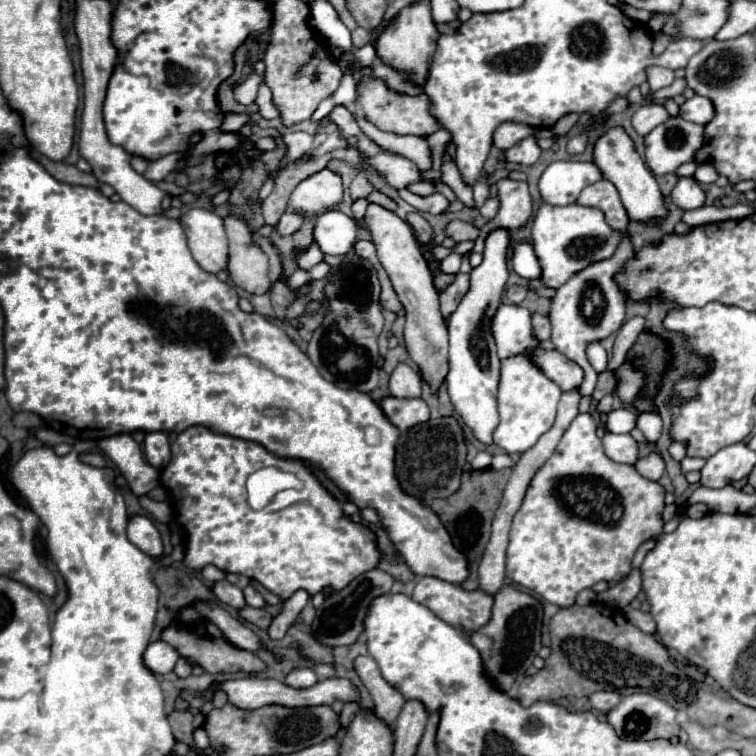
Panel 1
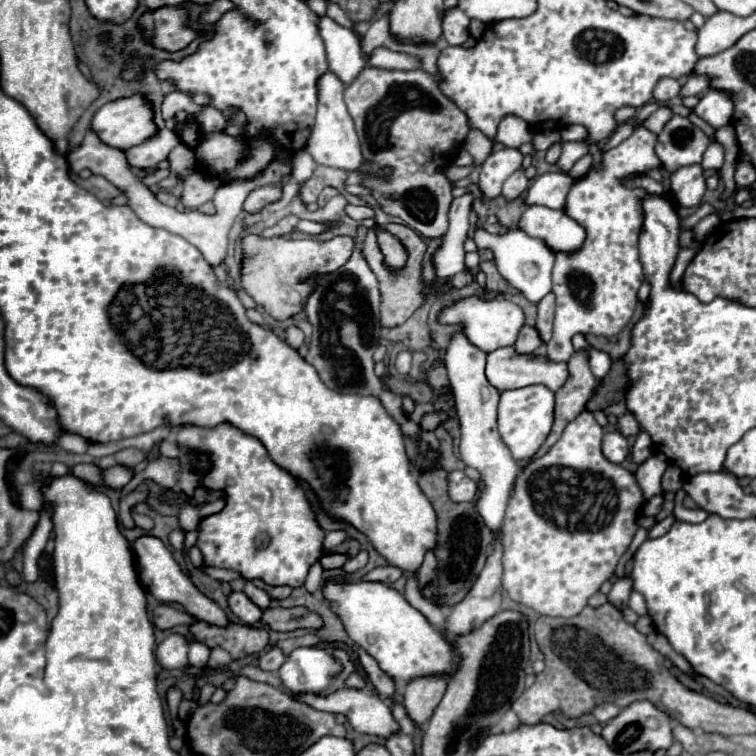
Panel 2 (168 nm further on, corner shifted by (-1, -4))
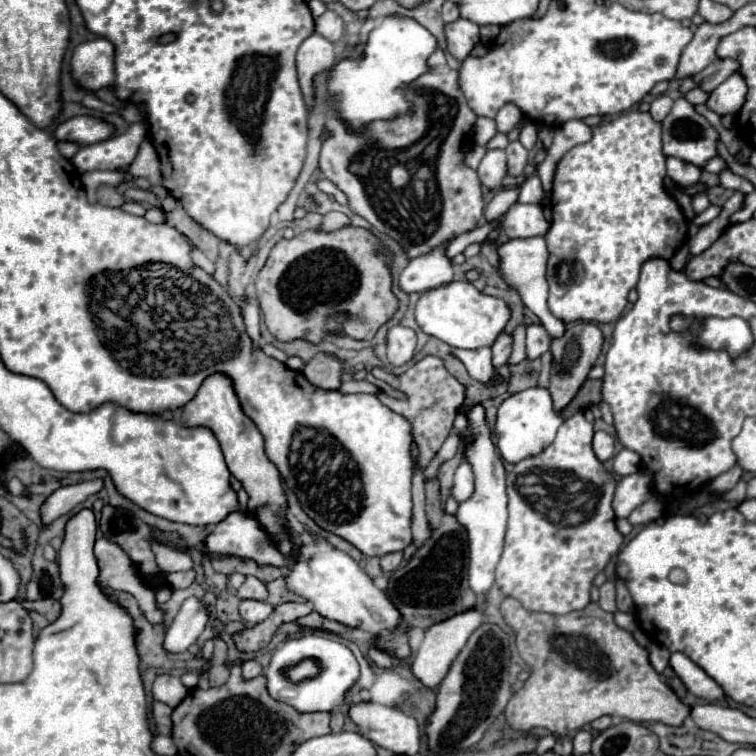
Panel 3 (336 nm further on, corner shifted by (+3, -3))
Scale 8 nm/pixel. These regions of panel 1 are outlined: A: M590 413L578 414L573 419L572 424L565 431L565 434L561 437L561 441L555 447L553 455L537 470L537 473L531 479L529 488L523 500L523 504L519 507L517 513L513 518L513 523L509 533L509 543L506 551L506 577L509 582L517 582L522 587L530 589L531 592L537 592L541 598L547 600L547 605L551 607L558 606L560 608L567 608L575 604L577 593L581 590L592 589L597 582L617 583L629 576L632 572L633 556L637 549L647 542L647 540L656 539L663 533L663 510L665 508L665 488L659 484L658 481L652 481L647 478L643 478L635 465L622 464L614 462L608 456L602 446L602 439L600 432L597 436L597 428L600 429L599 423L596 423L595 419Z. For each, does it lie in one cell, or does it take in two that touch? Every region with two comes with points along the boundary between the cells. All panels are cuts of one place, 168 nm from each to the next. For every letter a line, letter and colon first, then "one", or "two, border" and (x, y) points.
A: one

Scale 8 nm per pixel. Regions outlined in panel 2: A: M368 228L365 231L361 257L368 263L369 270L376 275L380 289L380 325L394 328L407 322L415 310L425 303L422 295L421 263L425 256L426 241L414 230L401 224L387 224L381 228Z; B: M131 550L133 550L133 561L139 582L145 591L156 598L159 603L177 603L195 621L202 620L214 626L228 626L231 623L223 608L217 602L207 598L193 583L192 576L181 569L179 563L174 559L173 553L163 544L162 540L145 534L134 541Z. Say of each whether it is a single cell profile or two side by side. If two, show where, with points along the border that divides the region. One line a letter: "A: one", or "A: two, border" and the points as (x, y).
A: two, border (378, 231), (379, 247), (392, 269), (399, 269), (407, 254), (389, 232), (381, 231)
B: one

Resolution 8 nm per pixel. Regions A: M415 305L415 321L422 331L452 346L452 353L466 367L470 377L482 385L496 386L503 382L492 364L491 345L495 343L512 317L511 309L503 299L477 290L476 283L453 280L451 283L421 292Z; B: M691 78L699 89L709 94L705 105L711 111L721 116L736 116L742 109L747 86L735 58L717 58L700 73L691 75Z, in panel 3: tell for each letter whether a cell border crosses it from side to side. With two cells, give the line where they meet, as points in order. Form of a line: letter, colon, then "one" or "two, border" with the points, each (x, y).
A: two, border (490, 347), (471, 348), (452, 348)
B: two, border (738, 72), (728, 76), (709, 94)

